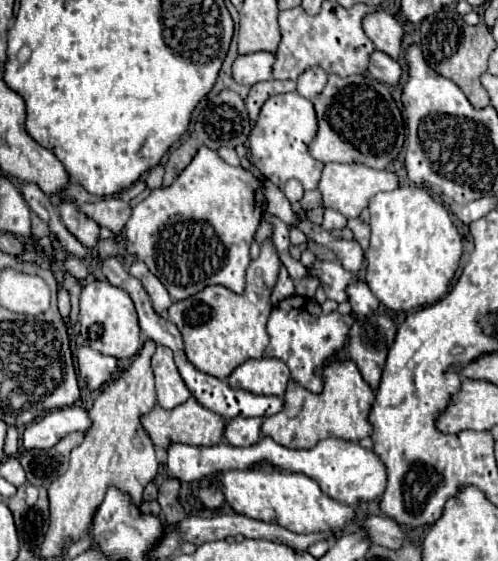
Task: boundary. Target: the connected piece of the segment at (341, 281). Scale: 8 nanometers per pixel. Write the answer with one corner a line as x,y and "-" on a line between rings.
315,259
315,263
309,267
309,273
311,277
319,277
325,295
337,303
347,299
345,287
359,279
353,273
345,271
339,261
325,261
325,259

